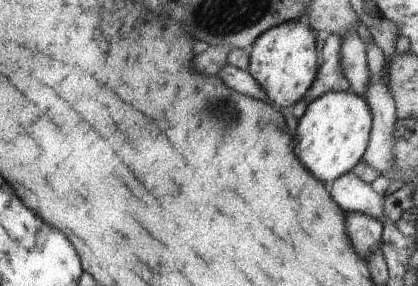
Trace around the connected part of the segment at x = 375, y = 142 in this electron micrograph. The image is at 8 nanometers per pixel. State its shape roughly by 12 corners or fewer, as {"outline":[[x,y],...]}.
{"outline":[[366,44],[369,85],[363,97],[373,127],[363,160],[390,178],[392,131],[399,120],[384,80],[384,53]]}

